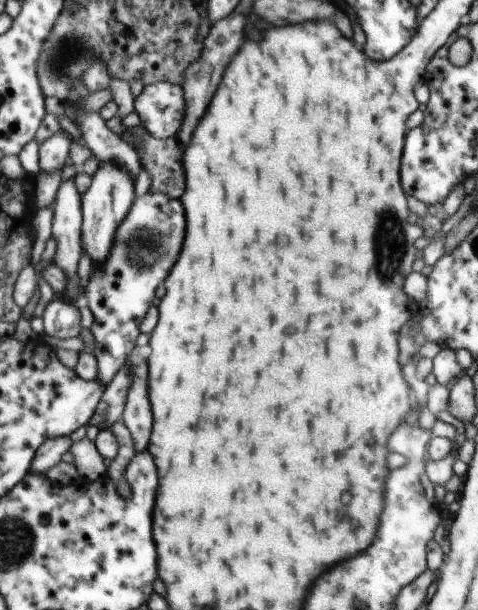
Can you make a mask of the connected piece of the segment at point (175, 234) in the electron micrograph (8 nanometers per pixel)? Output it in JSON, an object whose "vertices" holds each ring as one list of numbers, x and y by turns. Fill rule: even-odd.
{"vertices":[[149,191,144,196,137,197,130,215,120,226,119,232,116,234,116,246,114,246,108,262,102,268,95,268,92,271,87,286,87,298,95,317,95,322,91,327,96,340,93,351,99,360,99,380,104,386,108,386,129,362,130,356,137,346,136,342,142,333,142,322,146,320,154,300,158,298,156,290,170,276,172,268,176,266,176,262,182,254,184,240,186,240,186,228,188,228,188,218,186,218,184,204,176,198,170,198,164,192,154,194]]}

